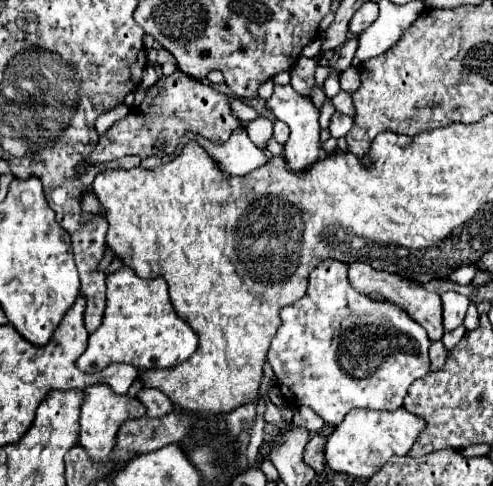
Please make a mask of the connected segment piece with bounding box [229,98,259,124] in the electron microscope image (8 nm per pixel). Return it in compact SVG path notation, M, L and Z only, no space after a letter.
M229 98L231 100L231 108L233 108L233 112L247 124L247 122L251 122L251 120L255 120L259 114L255 112L255 108L253 106L249 106L249 104L245 104L243 100L239 100L239 98Z

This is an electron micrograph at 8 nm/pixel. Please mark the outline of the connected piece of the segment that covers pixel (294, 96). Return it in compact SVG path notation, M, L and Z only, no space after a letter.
M291 84L275 86L273 96L267 98L267 108L273 112L277 120L285 122L291 128L291 134L289 134L289 140L285 142L285 152L283 152L285 164L293 174L305 172L319 160L319 110L313 106L309 98L297 94Z

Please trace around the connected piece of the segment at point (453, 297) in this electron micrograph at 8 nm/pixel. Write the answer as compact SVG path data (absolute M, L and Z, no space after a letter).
M451 290L441 294L441 300L443 300L443 328L445 328L445 332L451 332L463 324L467 306L471 302L469 302L469 298L465 298L457 292L451 292Z

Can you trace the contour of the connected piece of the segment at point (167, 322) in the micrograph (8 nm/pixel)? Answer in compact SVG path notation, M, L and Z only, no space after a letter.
M121 268L113 274L109 274L105 282L107 282L105 318L103 318L103 324L99 326L99 330L95 330L89 336L87 350L79 356L77 368L81 368L87 374L99 372L99 370L103 370L103 368L107 368L109 364L115 364L115 362L125 362L125 364L131 364L139 370L173 368L173 366L177 366L177 364L191 358L191 354L197 350L199 338L191 330L191 326L175 314L175 310L171 306L171 300L169 300L169 294L167 294L167 284L165 284L163 278L141 280L139 276L133 276L131 268Z

